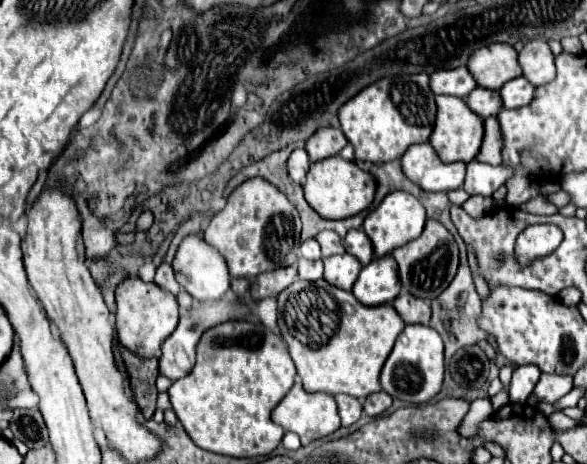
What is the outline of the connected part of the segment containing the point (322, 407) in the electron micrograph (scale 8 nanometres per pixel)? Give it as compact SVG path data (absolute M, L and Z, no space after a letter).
M296 381L294 387L288 391L288 395L278 403L278 407L272 411L274 423L278 423L284 431L292 431L300 437L302 445L308 445L320 437L326 437L340 429L340 417L338 417L338 407L332 395L326 393L306 393L302 389L302 383Z

